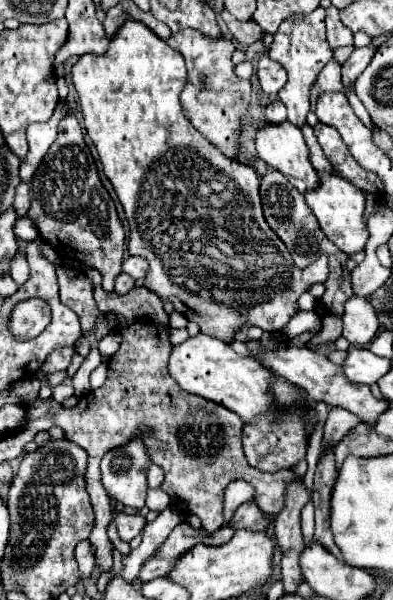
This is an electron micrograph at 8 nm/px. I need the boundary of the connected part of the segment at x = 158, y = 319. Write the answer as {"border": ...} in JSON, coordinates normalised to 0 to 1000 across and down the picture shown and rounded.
{"border":[[[221,450],[221,463],[237,470],[242,503],[247,503],[252,520],[288,523],[298,530],[293,550],[313,563],[308,580],[272,603],[272,613],[277,613],[272,617],[272,637],[257,647],[226,653],[226,660],[206,663],[201,673],[186,677],[186,680],[160,680],[140,667],[104,670],[94,663],[94,667],[74,670],[69,700],[109,697],[125,683],[140,683],[145,687],[140,707],[165,717],[165,730],[201,740],[226,757],[226,777],[221,777],[216,800],[221,800],[221,820],[232,827],[232,840],[237,840],[237,850],[242,850],[242,870],[247,870],[237,877],[232,893],[226,893],[226,903],[242,913],[242,923],[282,927],[282,917],[288,917],[288,907],[272,897],[272,877],[282,870],[282,840],[277,840],[267,817],[257,813],[252,770],[272,757],[277,747],[288,750],[298,743],[318,743],[338,730],[359,730],[359,737],[369,737],[379,763],[415,780],[420,800],[410,807],[410,817],[430,823],[435,847],[445,847],[466,857],[496,857],[511,867],[511,877],[527,887],[547,887],[567,877],[567,817],[593,800],[623,800],[623,803],[644,807],[649,833],[654,833],[659,847],[669,853],[690,857],[690,860],[705,860],[725,843],[725,813],[730,813],[735,803],[751,800],[751,790],[740,783],[710,783],[710,787],[695,787],[695,790],[644,783],[628,773],[623,757],[618,757],[618,743],[613,743],[613,720],[618,720],[613,697],[603,690],[593,690],[588,683],[578,683],[573,677],[552,677],[552,670],[537,670],[537,667],[522,667],[511,660],[491,660],[491,657],[461,650],[461,643],[450,643],[450,637],[430,627],[425,603],[430,603],[430,590],[440,583],[440,573],[430,567],[435,543],[430,543],[430,527],[415,517],[405,493],[389,490],[384,483],[374,483],[369,477],[338,480],[328,490],[313,490],[313,493],[303,493],[293,487],[267,487],[257,480],[257,457],[247,457],[247,450]]]}

